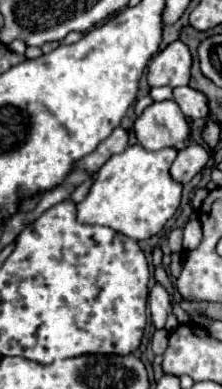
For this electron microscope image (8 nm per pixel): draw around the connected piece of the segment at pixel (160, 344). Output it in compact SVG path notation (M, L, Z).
M165 329L156 330L151 340L151 345L156 355L161 355L165 352L168 346L168 340L169 333Z

